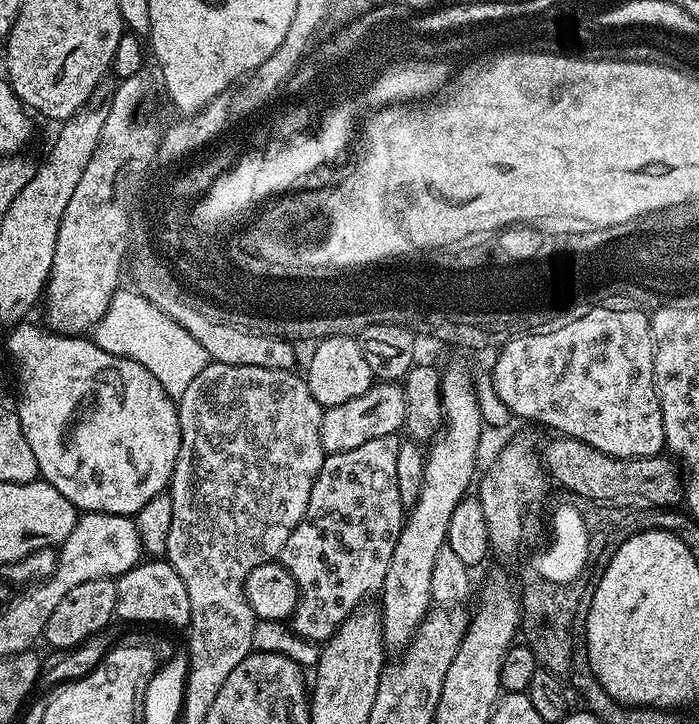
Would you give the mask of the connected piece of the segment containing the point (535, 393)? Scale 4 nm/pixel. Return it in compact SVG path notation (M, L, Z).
M639 307L634 310L622 310L621 312L618 310L594 309L590 311L588 317L581 318L578 322L563 327L562 330L551 331L550 334L530 334L529 336L514 337L512 341L500 346L495 356L496 361L493 362L492 369L490 369L492 385L498 394L498 398L502 398L502 402L506 402L506 406L512 411L513 417L519 418L521 416L524 420L533 420L536 424L545 424L546 427L553 428L553 433L559 434L561 437L581 440L607 455L617 456L620 459L659 456L665 451L662 406L654 382L654 354L652 353L650 316L647 311L644 313Z

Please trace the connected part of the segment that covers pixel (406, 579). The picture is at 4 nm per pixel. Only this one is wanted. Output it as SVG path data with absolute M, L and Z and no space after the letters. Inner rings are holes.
M452 366L441 373L440 404L441 425L425 453L422 490L414 506L407 509L398 542L394 542L394 554L390 554L390 570L386 570L384 584L378 593L384 647L388 650L407 648L412 635L433 607L430 577L434 558L438 558L438 550L446 546L454 506L469 495L467 487L474 476L476 452L484 431L473 375L462 367Z

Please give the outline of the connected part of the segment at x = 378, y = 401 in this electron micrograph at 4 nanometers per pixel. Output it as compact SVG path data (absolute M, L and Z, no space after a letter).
M376 382L370 390L366 390L366 394L358 394L358 398L342 402L342 406L324 409L320 423L321 444L328 454L355 450L357 446L371 442L374 438L397 435L405 427L407 418L403 387L396 382Z

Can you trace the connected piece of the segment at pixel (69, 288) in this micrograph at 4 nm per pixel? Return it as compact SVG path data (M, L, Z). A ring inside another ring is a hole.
M147 71L133 74L113 87L108 100L106 126L102 126L102 138L94 150L94 158L90 158L82 179L78 181L78 187L66 206L66 214L62 214L62 222L58 226L58 242L54 242L52 273L48 275L48 286L42 300L44 316L52 320L51 331L66 336L87 333L102 318L113 294L121 287L122 272L116 269L116 264L125 265L125 261L120 259L120 252L124 252L124 220L128 220L129 201L137 195L139 184L145 183L144 175L156 160L162 135L159 127L156 129L154 125L136 117L152 92L152 80L148 75Z

